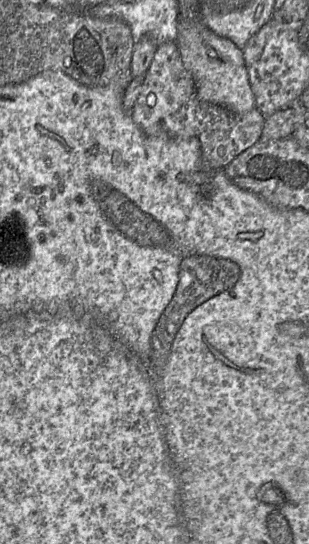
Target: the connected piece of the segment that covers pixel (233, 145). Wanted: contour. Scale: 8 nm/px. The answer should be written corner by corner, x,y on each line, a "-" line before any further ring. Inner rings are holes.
175,41
158,45
145,73
141,93
131,110
131,117
148,136
166,134
178,139
197,137
201,144
204,170
224,169
259,140
265,122
265,117
257,108
239,114
199,99
194,79
184,67

